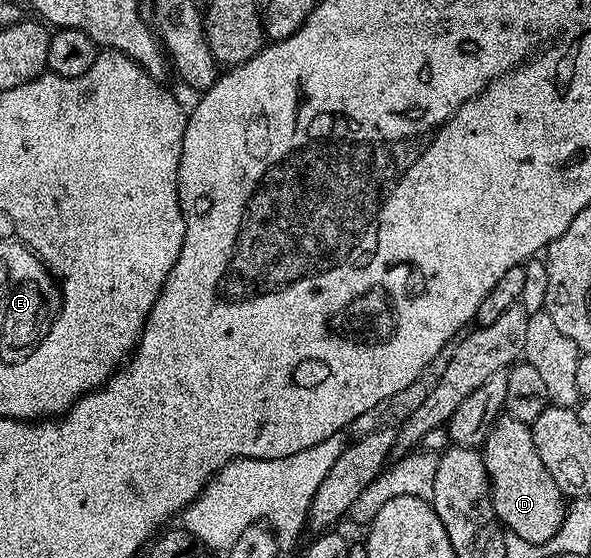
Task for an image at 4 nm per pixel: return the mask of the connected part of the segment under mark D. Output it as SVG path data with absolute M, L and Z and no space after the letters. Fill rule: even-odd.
M509 416L498 418L488 432L480 453L490 477L490 499L498 521L509 533L520 536L520 540L552 540L566 519L568 502L556 480L552 480L548 468L544 468L540 452L536 452L530 426Z

